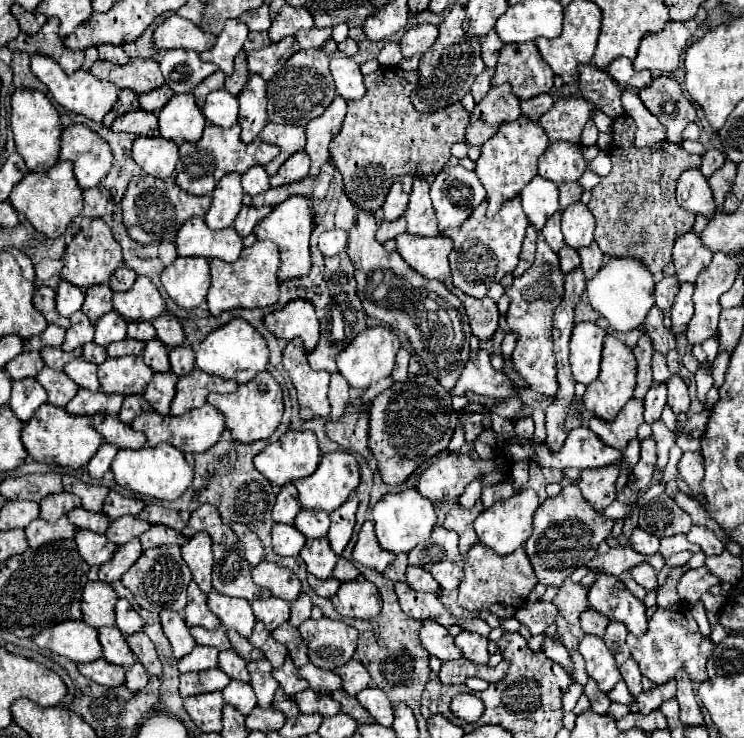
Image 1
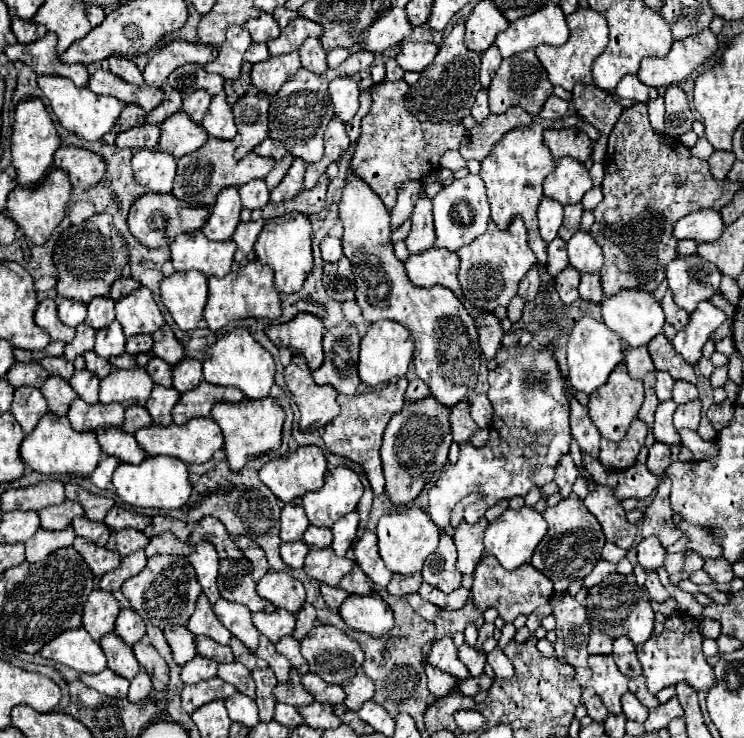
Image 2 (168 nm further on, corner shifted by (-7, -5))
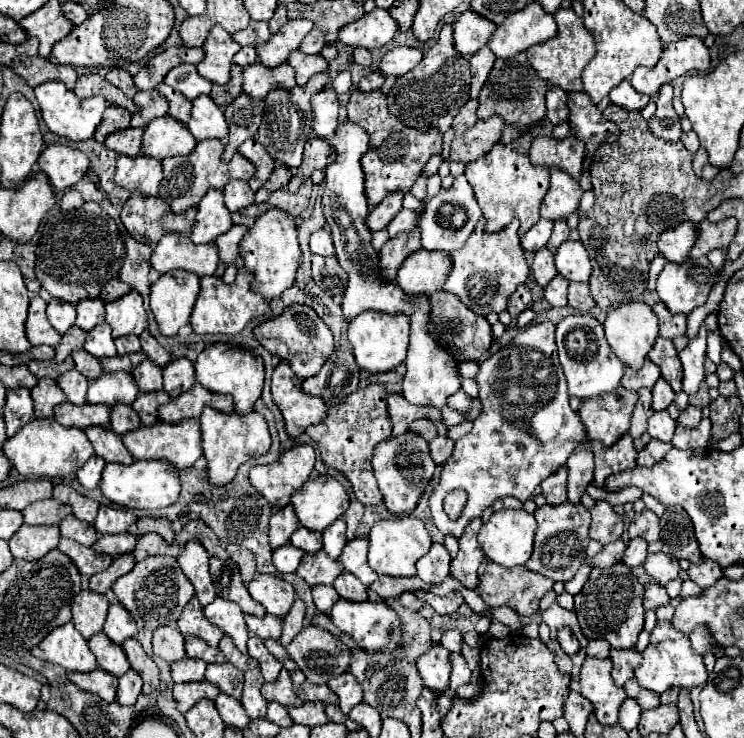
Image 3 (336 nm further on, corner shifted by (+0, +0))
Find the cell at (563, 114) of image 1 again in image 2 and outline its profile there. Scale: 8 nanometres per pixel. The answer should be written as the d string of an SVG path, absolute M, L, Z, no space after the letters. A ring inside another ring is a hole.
M576 127L570 129L546 129L544 143L548 145L554 159L560 159L564 155L570 155L584 163L592 153L592 141L584 131L578 131Z

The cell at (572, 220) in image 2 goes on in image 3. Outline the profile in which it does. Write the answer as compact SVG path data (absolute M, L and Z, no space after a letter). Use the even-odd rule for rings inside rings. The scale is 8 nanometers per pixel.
M557 220L557 222L555 222L555 228L553 228L553 234L551 234L549 242L547 242L547 250L555 254L557 248L559 248L565 240L569 240L569 226L567 226L565 220Z

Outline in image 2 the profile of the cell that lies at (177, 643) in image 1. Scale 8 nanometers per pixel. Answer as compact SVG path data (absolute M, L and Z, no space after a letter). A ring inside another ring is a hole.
M180 625L180 627L166 627L164 635L166 635L166 641L172 647L172 655L174 655L174 661L178 665L184 665L184 663L188 663L190 659L196 657L194 635L184 625Z

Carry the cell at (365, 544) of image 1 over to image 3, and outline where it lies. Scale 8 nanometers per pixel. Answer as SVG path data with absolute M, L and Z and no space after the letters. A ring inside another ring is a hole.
M355 538L345 544L345 548L339 556L339 562L343 564L343 568L347 572L355 574L365 586L369 586L371 582L377 580L377 572L373 572L367 562L367 548L369 548L367 538Z

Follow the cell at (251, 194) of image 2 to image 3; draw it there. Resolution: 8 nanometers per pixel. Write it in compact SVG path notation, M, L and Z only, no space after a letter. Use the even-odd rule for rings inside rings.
M233 180L223 188L223 196L225 196L225 206L229 212L239 212L247 206L253 204L255 192L247 186L247 182L243 180Z

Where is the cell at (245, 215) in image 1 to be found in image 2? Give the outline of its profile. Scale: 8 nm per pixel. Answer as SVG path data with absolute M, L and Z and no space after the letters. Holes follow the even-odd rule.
M246 221L246 223L238 223L234 235L232 235L232 241L238 245L236 249L236 261L242 261L246 259L246 255L252 251L254 247L254 241L258 237L258 233L262 231L264 227L264 221Z

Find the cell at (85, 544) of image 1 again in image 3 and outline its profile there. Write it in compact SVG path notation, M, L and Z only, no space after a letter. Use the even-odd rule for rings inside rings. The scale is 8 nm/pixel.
M61 538L57 548L71 558L71 562L77 566L77 570L81 574L87 574L87 576L103 572L113 562L113 558L109 558L107 554L97 554L93 548L81 546L81 544L67 540L67 538Z

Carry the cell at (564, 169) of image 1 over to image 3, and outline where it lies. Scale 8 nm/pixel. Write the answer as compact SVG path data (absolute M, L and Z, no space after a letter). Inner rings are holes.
M553 168L551 170L551 188L543 198L541 204L541 218L547 220L563 220L569 218L579 208L583 190L579 188L579 182L573 182L569 174Z

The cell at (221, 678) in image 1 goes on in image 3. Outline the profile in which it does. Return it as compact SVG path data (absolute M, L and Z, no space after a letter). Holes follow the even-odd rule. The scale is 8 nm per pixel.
M203 680L203 682L189 682L189 684L175 684L173 686L173 698L175 698L177 710L181 714L185 714L199 700L203 700L203 698L215 700L217 696L219 696L217 686L213 686L207 680Z

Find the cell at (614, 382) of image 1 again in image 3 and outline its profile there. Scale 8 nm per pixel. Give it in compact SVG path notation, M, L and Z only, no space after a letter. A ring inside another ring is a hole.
M617 388L615 392L601 394L599 398L583 400L579 416L591 440L599 440L603 446L613 446L629 430L635 404L635 392Z

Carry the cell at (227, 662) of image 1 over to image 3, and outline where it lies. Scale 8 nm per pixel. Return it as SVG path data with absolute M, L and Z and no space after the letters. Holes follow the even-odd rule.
M225 662L225 664L209 664L205 680L213 682L223 694L229 694L229 696L233 696L237 700L241 698L243 672L237 670L233 664L229 664L229 662Z

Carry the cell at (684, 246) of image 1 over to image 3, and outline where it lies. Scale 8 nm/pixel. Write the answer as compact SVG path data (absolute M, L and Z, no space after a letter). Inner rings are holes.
M707 256L703 258L689 258L683 264L665 264L663 272L657 278L657 294L661 298L661 302L673 312L673 314L689 314L693 312L697 306L705 304L711 288L717 282L717 270L711 266L711 262L707 260Z

